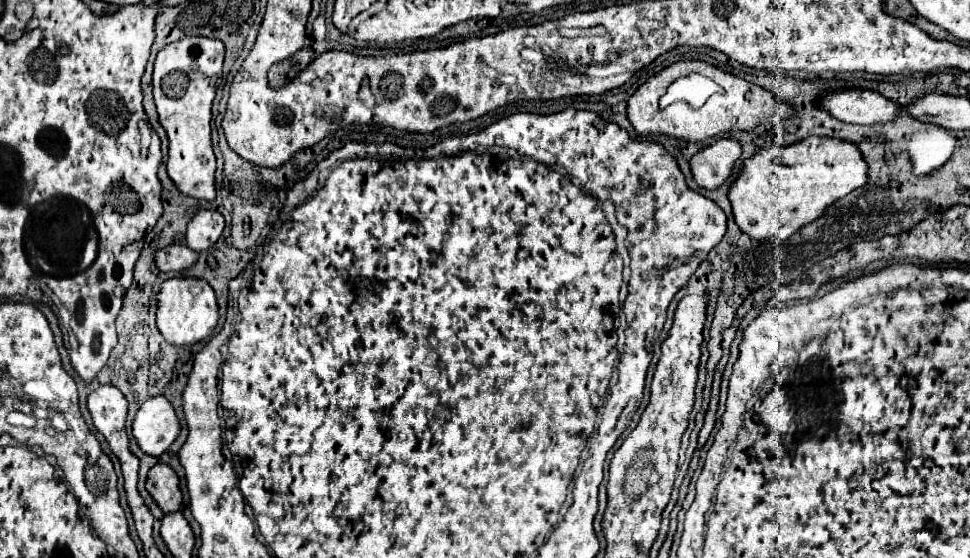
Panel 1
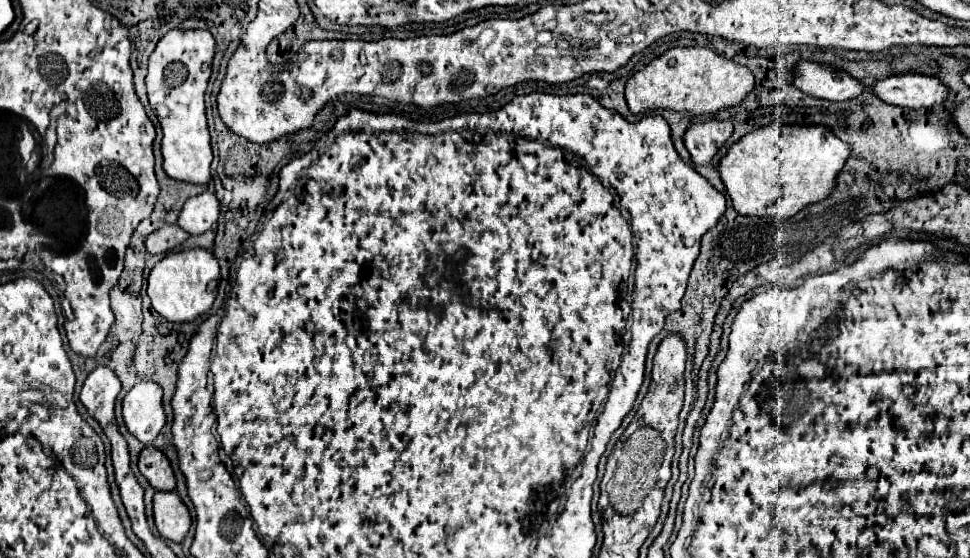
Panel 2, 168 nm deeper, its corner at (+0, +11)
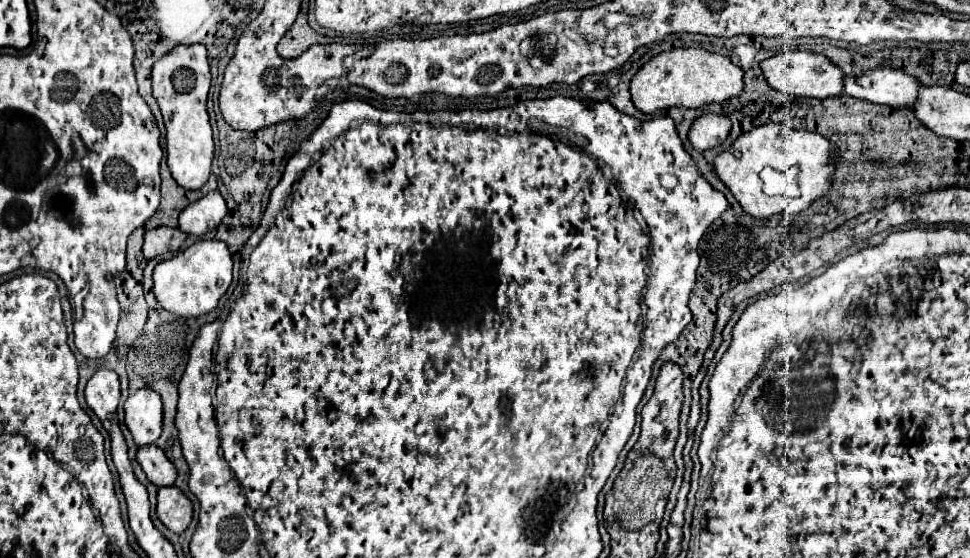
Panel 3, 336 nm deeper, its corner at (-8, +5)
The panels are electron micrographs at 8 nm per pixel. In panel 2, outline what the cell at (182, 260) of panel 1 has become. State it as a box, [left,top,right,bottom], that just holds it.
[145,224,189,254]

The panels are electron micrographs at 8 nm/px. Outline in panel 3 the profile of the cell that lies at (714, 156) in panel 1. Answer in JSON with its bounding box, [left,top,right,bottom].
[689,114,731,152]

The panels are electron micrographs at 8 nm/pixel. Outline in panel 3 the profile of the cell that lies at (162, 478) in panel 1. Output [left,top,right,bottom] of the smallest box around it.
[137,444,177,488]

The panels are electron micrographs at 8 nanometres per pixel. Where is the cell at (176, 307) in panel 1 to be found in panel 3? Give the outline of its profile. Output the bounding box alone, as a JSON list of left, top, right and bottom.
[153,240,231,316]

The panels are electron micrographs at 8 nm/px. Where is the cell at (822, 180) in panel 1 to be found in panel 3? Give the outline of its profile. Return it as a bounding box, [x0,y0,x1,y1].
[715,124,835,218]

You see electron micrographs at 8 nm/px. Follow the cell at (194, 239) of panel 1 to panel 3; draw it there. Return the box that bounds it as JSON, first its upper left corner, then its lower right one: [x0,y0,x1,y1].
[179,190,227,236]

